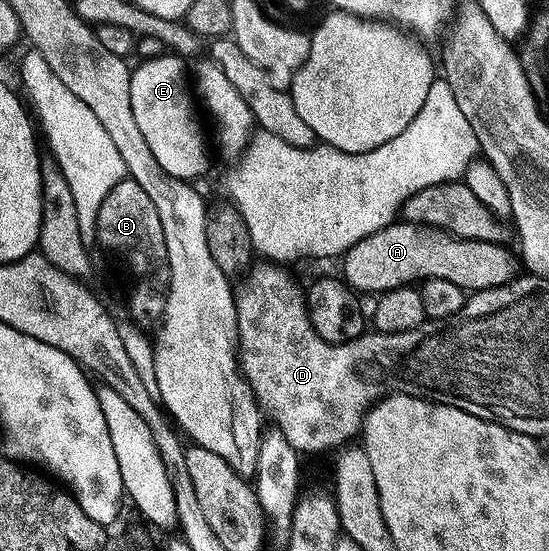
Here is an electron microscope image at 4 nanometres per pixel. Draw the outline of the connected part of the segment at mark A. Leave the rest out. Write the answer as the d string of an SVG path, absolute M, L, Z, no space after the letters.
M397 219L391 225L374 231L374 235L366 235L366 239L348 249L342 258L342 280L358 293L364 291L373 295L434 279L446 279L446 283L454 283L465 291L469 285L493 289L507 285L518 273L517 254L504 247L494 241L462 239L452 233Z

